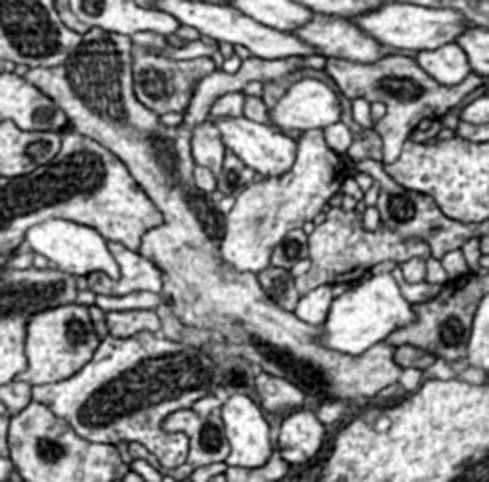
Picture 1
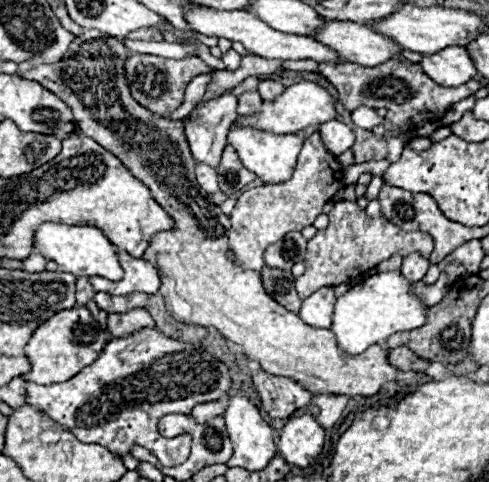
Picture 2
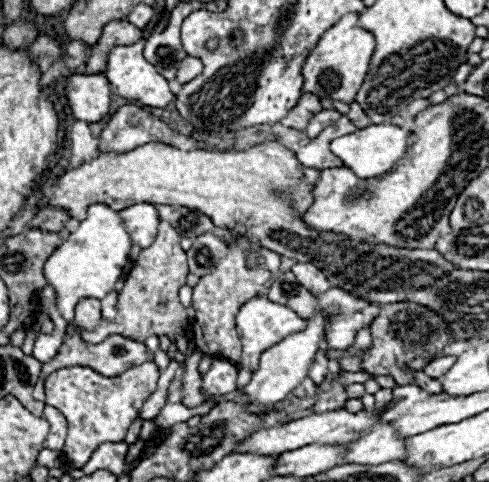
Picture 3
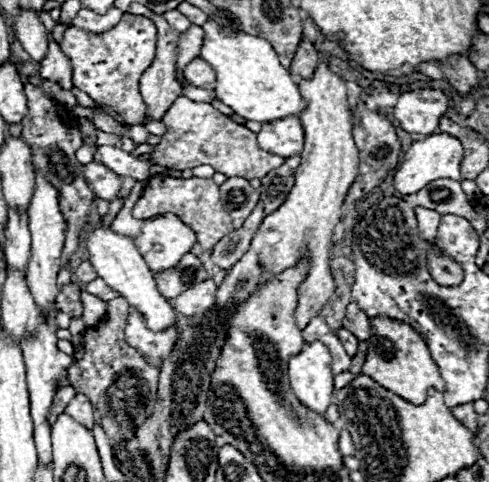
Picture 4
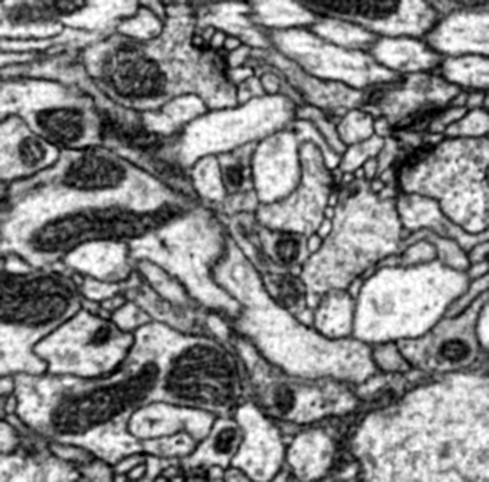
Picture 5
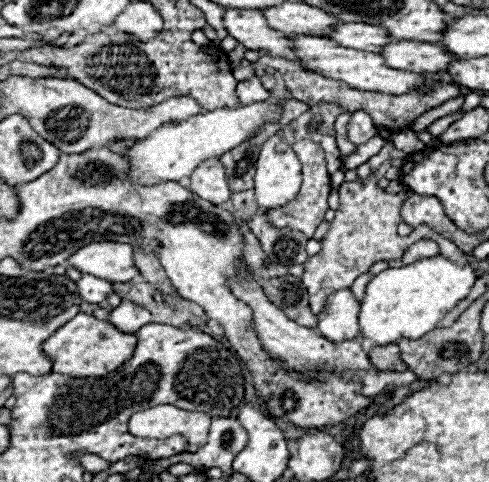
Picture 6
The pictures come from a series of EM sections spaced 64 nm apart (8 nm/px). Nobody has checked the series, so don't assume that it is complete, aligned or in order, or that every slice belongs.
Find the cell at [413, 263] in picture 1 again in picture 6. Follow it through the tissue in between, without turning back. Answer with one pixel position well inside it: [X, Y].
[424, 249]

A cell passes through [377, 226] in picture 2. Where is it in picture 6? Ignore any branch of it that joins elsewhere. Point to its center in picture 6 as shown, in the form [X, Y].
[365, 230]

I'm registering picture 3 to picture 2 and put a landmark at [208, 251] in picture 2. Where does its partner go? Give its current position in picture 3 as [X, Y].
[270, 213]

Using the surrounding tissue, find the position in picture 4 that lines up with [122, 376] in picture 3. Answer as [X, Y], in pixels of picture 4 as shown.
[136, 95]

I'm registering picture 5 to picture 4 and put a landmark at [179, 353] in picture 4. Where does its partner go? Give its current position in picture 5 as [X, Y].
[162, 141]

